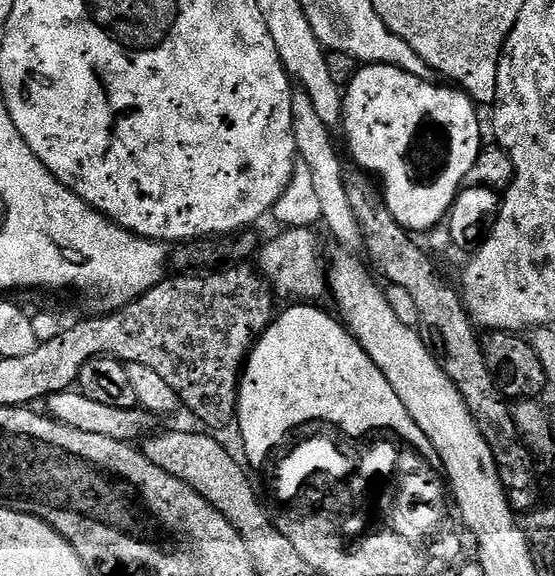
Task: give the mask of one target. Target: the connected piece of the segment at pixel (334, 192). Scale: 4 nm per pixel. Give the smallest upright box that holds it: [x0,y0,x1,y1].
[292,90,364,250]

